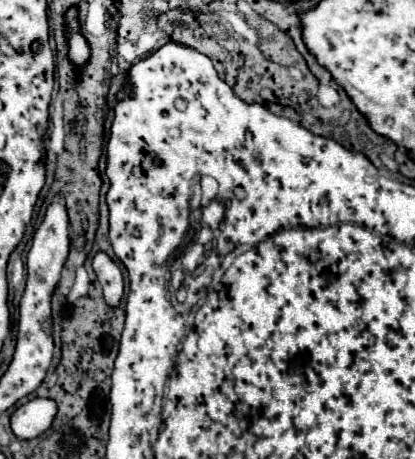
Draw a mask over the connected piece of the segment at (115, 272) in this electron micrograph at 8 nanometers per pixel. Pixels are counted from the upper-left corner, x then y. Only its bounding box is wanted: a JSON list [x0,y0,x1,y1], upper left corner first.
[92,252,124,306]

